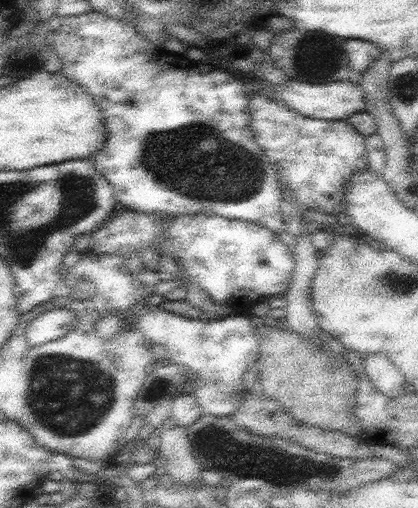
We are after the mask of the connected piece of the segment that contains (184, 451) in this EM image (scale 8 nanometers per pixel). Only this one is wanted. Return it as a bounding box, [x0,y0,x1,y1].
[157,417,202,486]

